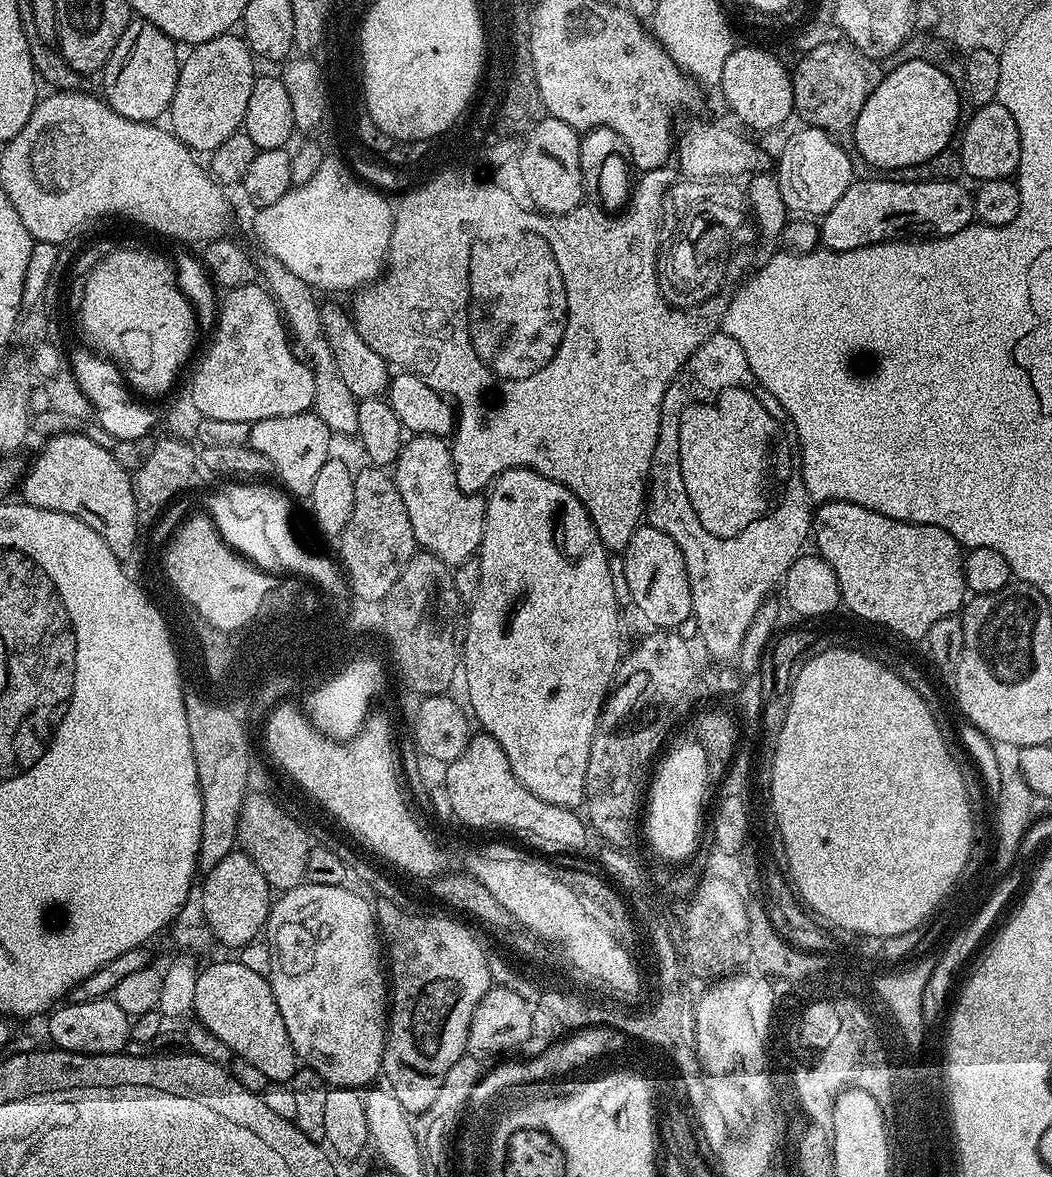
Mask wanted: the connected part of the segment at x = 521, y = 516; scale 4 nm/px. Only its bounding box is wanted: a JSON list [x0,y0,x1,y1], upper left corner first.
[462,468,622,809]

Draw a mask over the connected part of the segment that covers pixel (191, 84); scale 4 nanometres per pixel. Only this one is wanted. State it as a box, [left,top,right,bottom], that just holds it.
[170,34,258,154]

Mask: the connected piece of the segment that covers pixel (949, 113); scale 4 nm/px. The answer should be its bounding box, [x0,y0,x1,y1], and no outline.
[852,60,962,170]

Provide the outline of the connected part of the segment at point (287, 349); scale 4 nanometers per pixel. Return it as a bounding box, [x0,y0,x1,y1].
[190,282,314,426]

